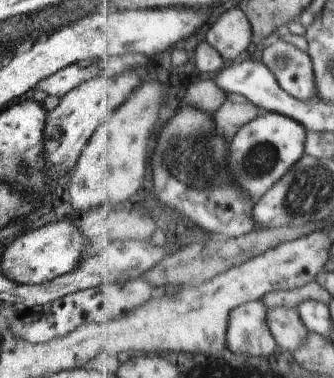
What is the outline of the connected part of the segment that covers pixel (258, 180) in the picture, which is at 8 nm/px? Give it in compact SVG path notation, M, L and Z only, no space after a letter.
M268 113L243 126L230 148L237 186L256 201L263 199L305 157L308 132L300 121L280 113Z

